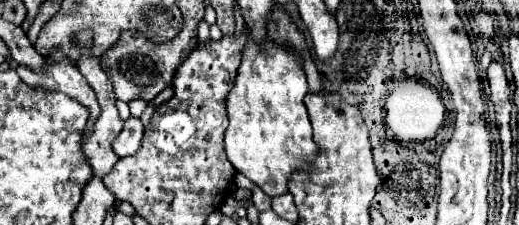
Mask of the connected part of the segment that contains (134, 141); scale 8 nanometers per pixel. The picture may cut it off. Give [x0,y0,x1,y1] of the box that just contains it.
[113,117,143,157]

